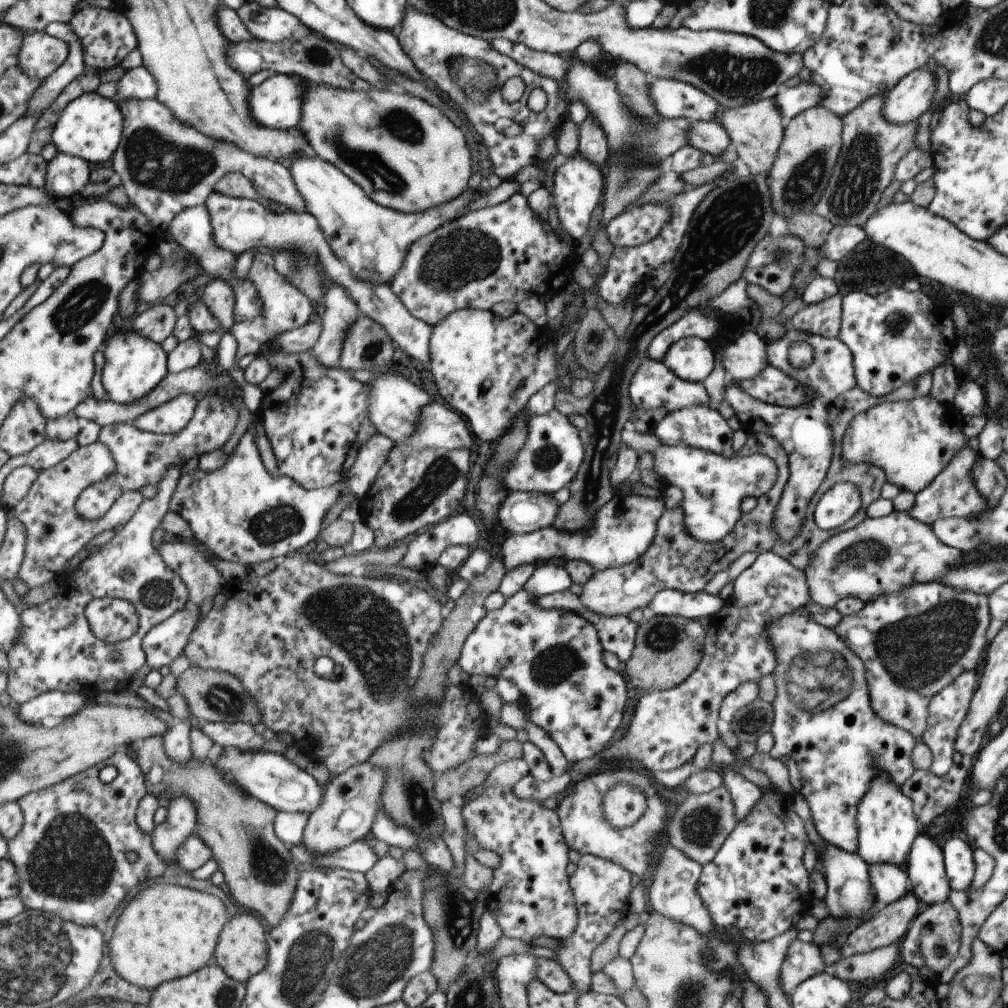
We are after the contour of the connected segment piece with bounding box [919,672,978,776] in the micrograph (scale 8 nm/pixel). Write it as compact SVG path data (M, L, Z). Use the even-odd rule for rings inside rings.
M975 672L960 674L949 686L945 686L934 697L931 697L930 704L927 705L928 725L919 741L922 741L931 751L932 760L928 771L937 776L947 774L953 764L954 742L957 740L958 729L961 728L970 710L969 700L973 700L971 696L974 696L973 692L977 692L975 688L978 688Z

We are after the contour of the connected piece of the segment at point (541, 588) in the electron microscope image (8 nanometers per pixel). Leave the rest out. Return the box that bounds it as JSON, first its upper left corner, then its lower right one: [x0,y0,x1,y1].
[522,562,571,600]

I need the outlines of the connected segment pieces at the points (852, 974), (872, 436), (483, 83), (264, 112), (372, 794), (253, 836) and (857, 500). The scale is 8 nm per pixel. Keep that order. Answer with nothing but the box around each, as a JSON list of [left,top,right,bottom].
[[831,941,900,982],[842,394,965,494],[394,6,567,180],[251,73,307,130],[302,761,387,856],[165,757,298,928],[814,482,862,530]]

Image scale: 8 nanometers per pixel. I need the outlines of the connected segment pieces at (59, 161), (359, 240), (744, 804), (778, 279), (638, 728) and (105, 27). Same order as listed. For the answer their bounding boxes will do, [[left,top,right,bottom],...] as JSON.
[[46,153,91,201],[289,153,475,285],[718,767,762,822],[744,232,805,297],[570,550,810,775],[68,6,137,71]]

